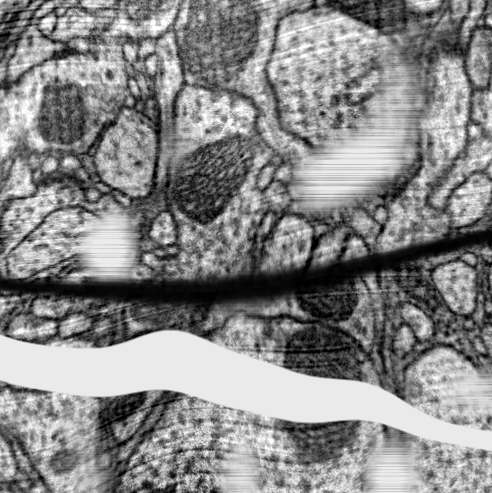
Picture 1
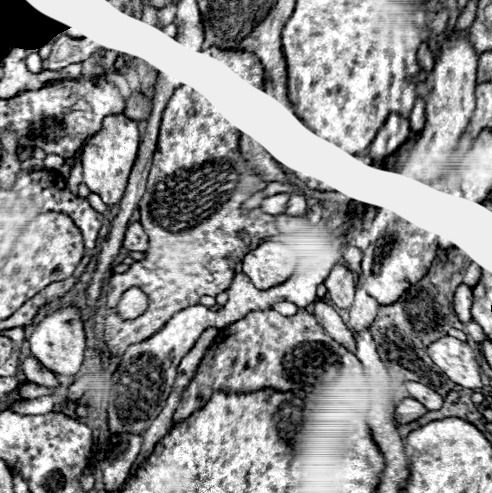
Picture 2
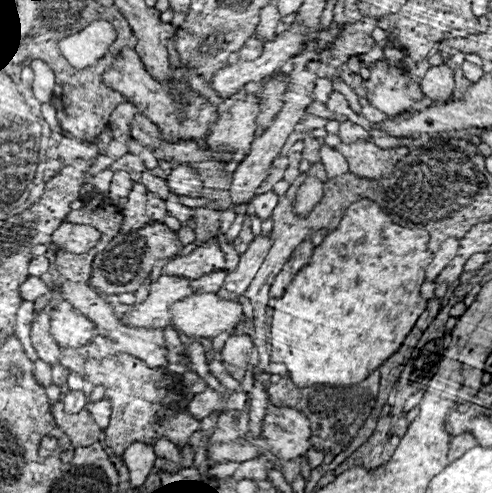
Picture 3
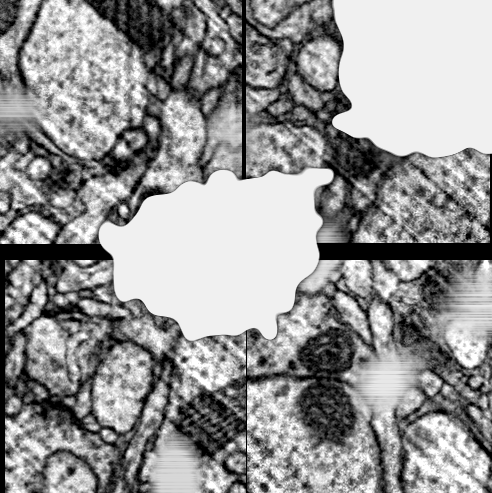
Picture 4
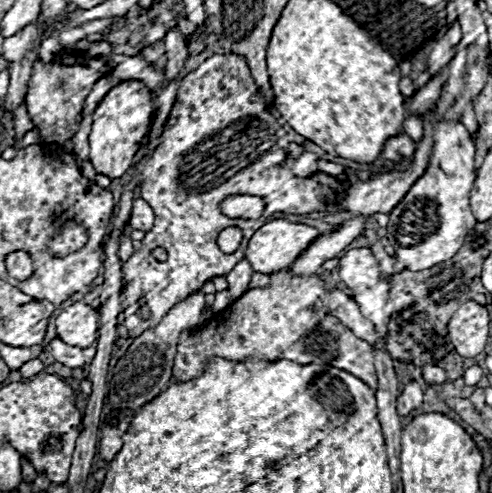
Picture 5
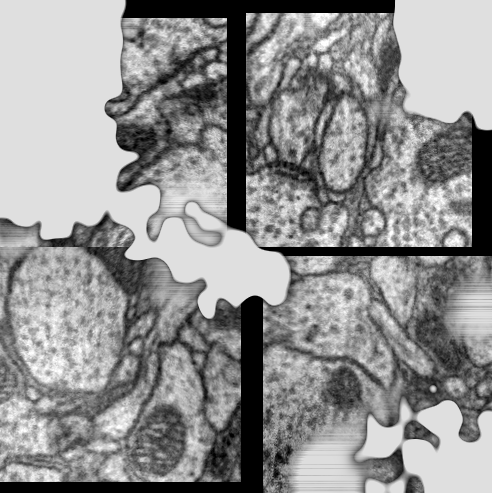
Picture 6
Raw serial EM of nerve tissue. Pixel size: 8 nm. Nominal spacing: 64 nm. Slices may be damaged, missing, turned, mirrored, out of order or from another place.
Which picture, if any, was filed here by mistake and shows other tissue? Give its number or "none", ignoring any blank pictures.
3

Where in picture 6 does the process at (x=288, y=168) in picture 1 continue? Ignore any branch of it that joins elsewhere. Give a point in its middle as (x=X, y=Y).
(x=46, y=405)

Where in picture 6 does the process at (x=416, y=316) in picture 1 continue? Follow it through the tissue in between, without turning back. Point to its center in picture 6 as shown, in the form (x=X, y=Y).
(x=456, y=387)

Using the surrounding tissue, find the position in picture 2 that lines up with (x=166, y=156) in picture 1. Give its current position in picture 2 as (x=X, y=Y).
(x=143, y=168)

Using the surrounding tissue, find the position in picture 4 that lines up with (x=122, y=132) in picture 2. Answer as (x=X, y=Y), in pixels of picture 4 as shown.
(x=135, y=362)

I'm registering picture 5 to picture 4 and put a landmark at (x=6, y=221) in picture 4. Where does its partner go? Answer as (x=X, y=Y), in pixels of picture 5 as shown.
(x=257, y=225)

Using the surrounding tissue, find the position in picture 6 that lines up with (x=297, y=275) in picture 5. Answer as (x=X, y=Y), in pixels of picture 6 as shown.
(x=335, y=277)

